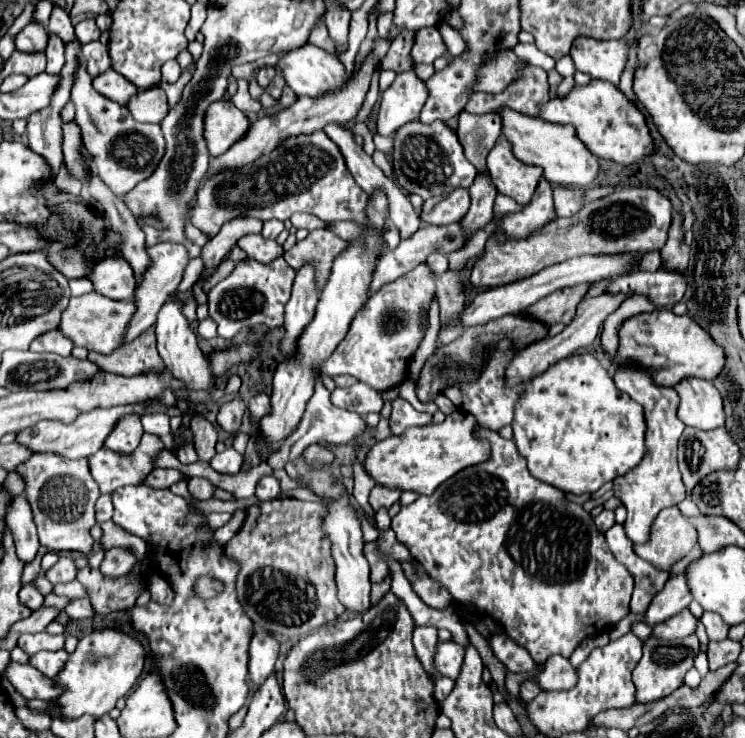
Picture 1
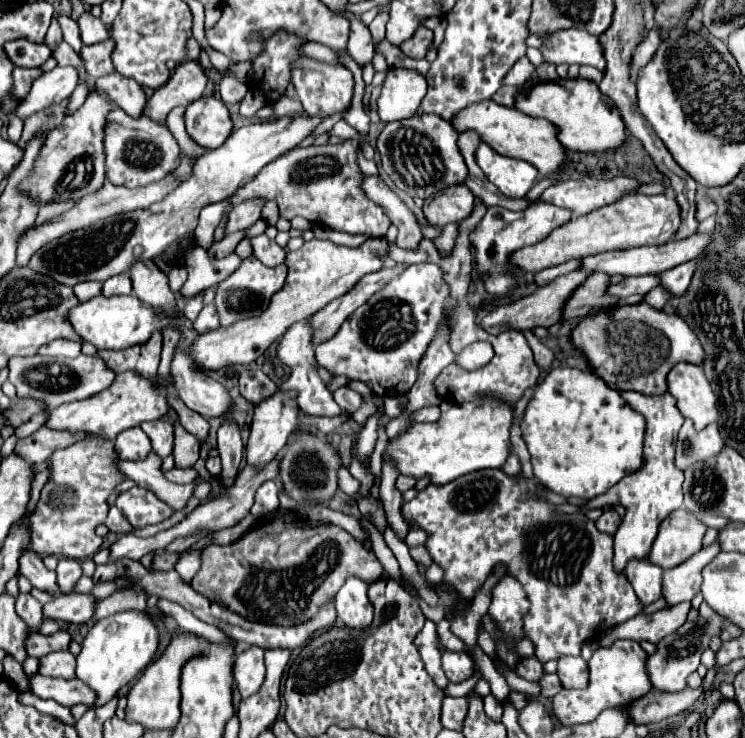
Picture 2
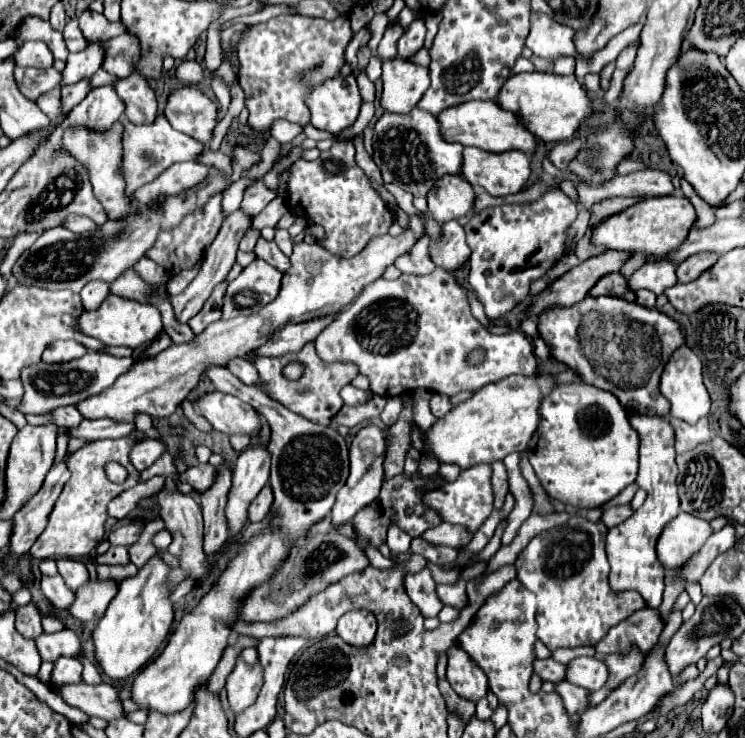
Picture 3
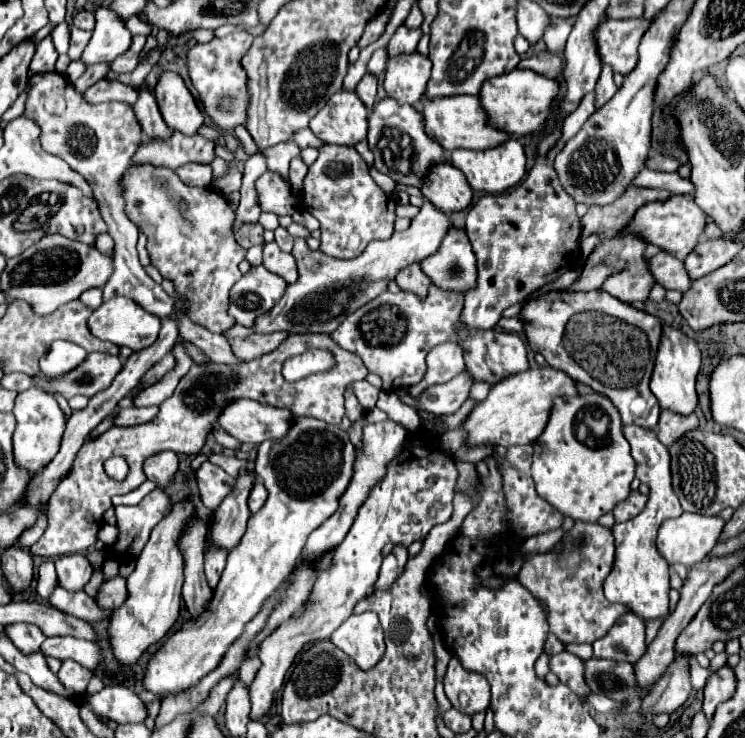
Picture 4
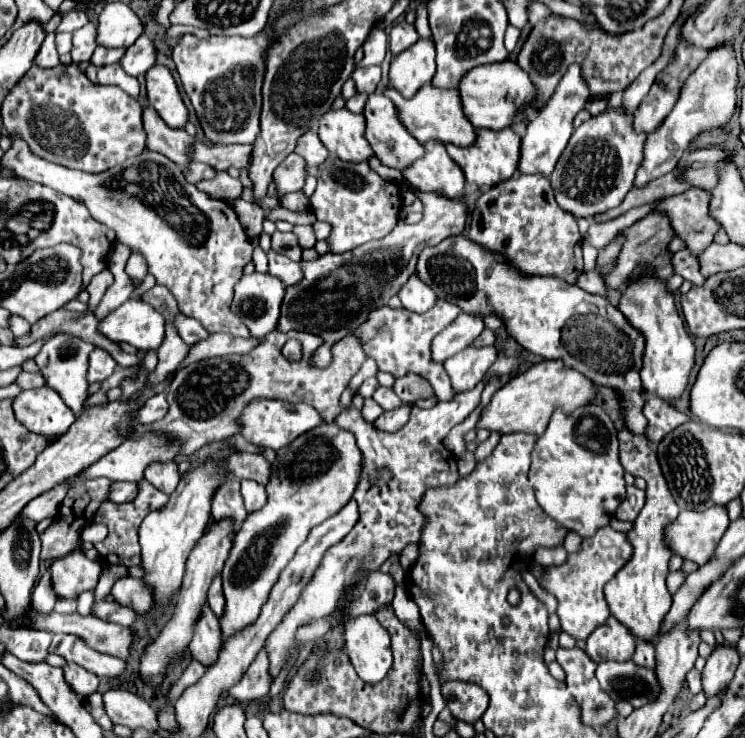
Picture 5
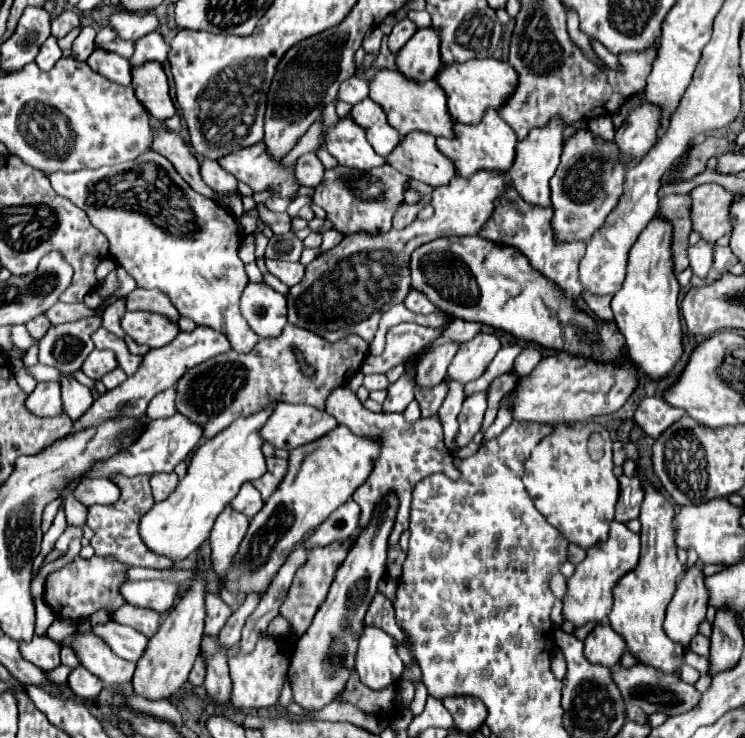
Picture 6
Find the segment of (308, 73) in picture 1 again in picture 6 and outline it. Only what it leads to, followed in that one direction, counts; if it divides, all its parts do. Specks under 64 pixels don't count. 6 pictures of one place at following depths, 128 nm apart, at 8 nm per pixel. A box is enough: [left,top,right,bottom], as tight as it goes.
[326,116,386,170]

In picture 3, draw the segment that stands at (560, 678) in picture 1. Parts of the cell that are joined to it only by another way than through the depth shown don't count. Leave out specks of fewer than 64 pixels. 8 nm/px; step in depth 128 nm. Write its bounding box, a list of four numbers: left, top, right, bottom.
[566,658,608,690]

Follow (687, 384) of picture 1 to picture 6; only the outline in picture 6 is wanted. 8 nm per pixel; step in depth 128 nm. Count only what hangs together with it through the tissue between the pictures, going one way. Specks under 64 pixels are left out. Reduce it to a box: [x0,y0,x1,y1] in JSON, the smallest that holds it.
[612,220,684,382]

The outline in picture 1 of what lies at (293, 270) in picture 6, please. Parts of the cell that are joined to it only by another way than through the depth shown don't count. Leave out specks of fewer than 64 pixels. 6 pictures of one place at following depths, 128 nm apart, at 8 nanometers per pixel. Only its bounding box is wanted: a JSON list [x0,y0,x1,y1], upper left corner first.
[236,234,284,264]

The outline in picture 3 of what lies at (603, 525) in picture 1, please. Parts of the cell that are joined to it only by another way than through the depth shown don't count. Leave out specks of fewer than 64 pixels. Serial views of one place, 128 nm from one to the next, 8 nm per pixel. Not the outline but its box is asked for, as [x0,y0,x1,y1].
[602,504,632,528]

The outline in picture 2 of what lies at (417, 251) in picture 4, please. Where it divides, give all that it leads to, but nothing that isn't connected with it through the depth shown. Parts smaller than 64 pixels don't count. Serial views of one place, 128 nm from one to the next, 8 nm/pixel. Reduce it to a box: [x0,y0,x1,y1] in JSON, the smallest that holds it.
[44,238,388,440]

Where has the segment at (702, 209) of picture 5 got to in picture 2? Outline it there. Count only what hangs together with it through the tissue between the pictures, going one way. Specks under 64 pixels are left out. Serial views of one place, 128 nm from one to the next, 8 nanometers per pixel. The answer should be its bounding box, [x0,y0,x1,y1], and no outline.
[510,194,680,274]

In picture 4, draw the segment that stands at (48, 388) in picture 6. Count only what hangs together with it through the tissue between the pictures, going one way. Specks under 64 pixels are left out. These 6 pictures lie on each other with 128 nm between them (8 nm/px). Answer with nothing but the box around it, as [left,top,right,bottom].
[14,388,66,476]

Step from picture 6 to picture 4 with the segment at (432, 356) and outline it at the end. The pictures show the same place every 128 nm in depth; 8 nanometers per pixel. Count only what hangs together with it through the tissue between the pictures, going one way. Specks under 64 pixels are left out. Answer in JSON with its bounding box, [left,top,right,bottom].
[462,160,580,330]

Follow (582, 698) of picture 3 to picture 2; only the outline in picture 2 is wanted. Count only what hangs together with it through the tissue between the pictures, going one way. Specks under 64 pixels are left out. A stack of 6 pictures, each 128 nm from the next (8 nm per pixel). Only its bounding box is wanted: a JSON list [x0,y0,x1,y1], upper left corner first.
[538,674,560,698]

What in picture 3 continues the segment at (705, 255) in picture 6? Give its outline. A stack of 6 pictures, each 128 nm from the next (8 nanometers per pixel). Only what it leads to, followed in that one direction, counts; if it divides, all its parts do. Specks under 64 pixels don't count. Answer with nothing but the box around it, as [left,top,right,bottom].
[628,260,676,294]

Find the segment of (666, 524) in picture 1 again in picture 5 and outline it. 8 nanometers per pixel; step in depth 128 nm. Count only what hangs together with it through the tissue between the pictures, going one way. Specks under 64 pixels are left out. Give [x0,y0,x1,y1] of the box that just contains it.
[664,506,728,564]

